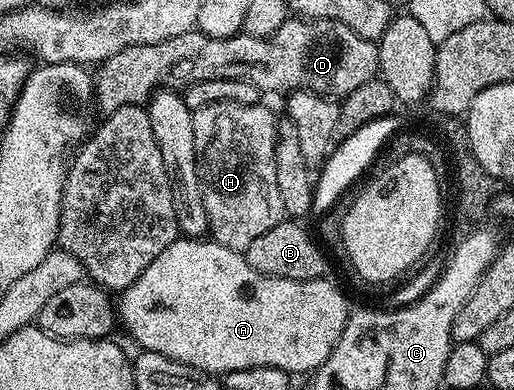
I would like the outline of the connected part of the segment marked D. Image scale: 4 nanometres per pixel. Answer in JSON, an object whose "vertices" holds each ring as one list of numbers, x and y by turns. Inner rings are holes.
{"vertices":[[288,18,281,30,271,36,240,34,213,38,192,30,177,34,177,38,165,38,165,42,129,46,98,65,93,79,98,111,100,108,103,114,110,114,121,106,146,105,162,88,185,90,190,84,210,80,253,82,263,94,290,94,302,90,328,98,342,98,378,76,376,41,361,38,357,30,349,30,349,26,336,20]]}

